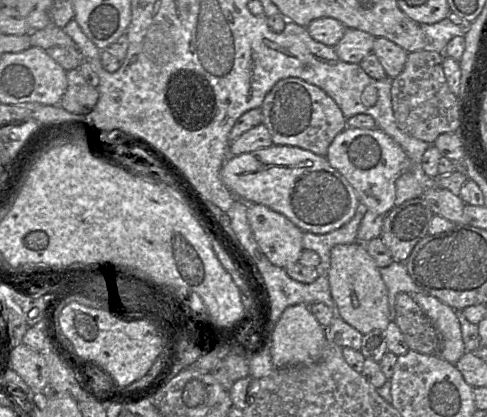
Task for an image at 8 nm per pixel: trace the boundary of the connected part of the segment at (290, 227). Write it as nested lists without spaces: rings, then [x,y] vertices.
[[[250,204],[247,219],[254,239],[274,266],[297,263],[303,250],[303,234],[282,214],[261,204]]]

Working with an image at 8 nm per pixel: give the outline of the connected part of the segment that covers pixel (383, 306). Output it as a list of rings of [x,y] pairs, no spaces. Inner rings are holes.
[[[365,243],[336,245],[330,252],[330,266],[327,271],[331,296],[335,303],[336,315],[361,334],[372,330],[386,330],[389,319],[388,290],[380,275],[378,266],[366,250]]]

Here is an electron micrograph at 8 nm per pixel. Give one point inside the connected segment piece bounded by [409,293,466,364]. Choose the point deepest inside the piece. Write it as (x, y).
(444, 318)

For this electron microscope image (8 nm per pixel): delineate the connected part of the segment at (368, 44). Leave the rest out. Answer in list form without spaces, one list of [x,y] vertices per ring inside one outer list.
[[[346,28],[334,50],[340,60],[346,63],[356,63],[373,52],[375,37],[354,28]]]

